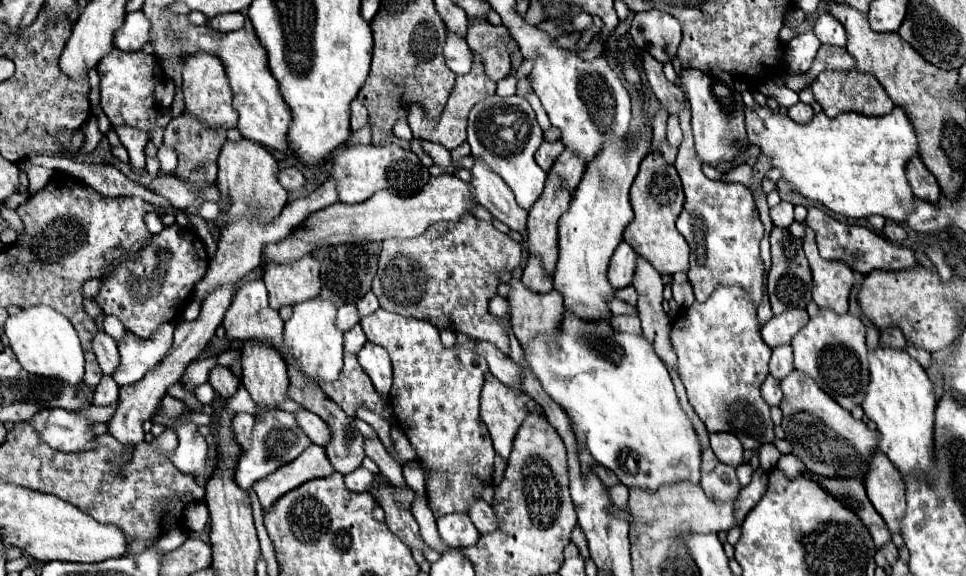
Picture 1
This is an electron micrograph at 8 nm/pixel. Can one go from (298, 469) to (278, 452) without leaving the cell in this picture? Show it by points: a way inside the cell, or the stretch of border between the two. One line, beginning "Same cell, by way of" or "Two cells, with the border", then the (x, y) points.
Two cells, with the border (252, 489), (254, 483), (266, 479), (267, 476), (275, 473), (285, 464), (290, 464), (297, 456), (302, 455), (312, 443)

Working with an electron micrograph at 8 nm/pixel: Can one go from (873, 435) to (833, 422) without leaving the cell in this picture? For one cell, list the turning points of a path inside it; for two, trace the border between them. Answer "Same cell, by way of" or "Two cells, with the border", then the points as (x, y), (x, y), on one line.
Same cell, by way of (853, 435)

